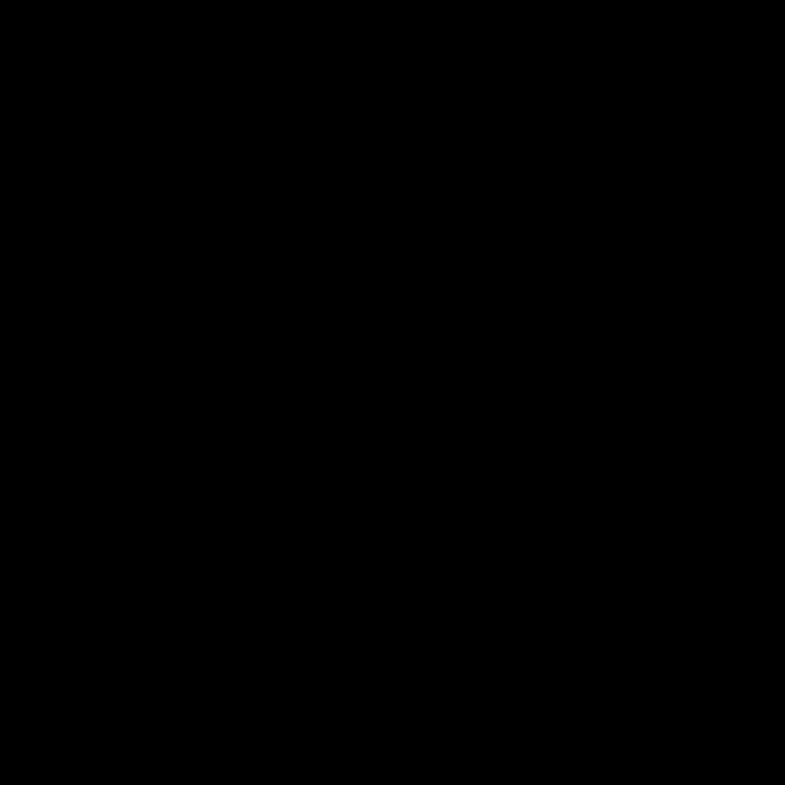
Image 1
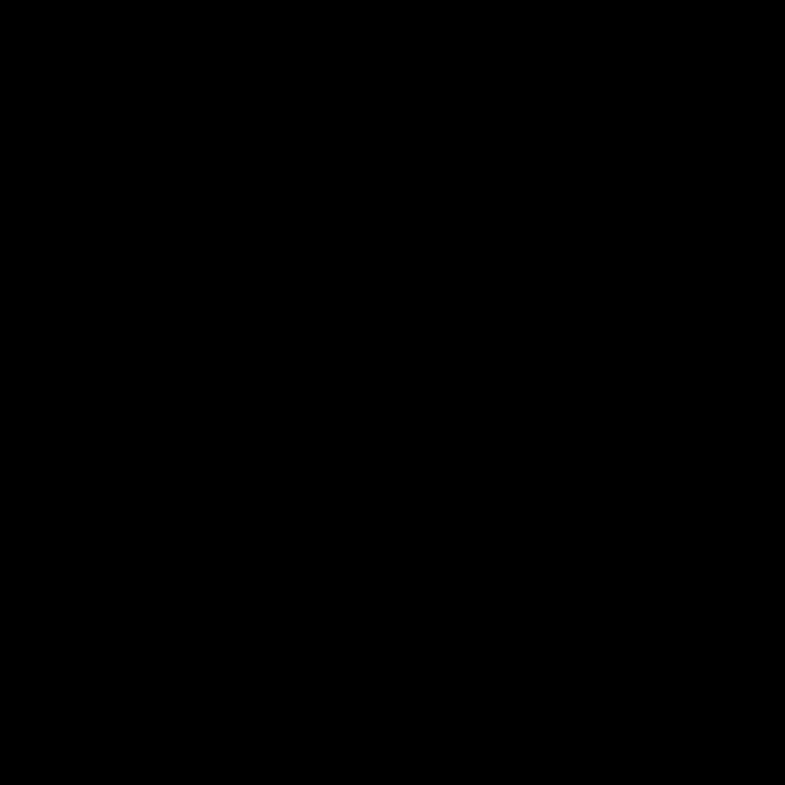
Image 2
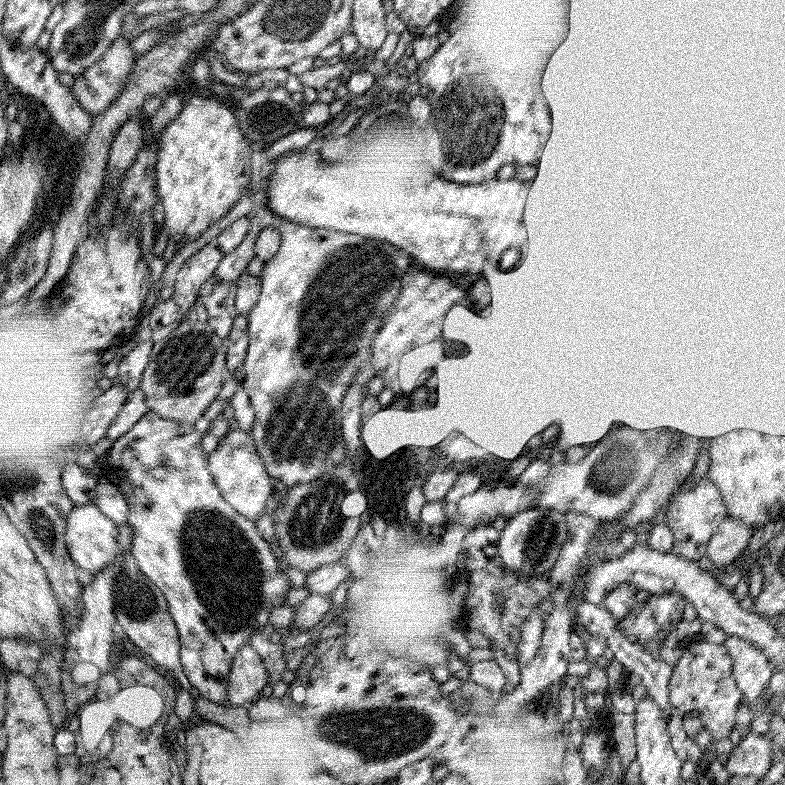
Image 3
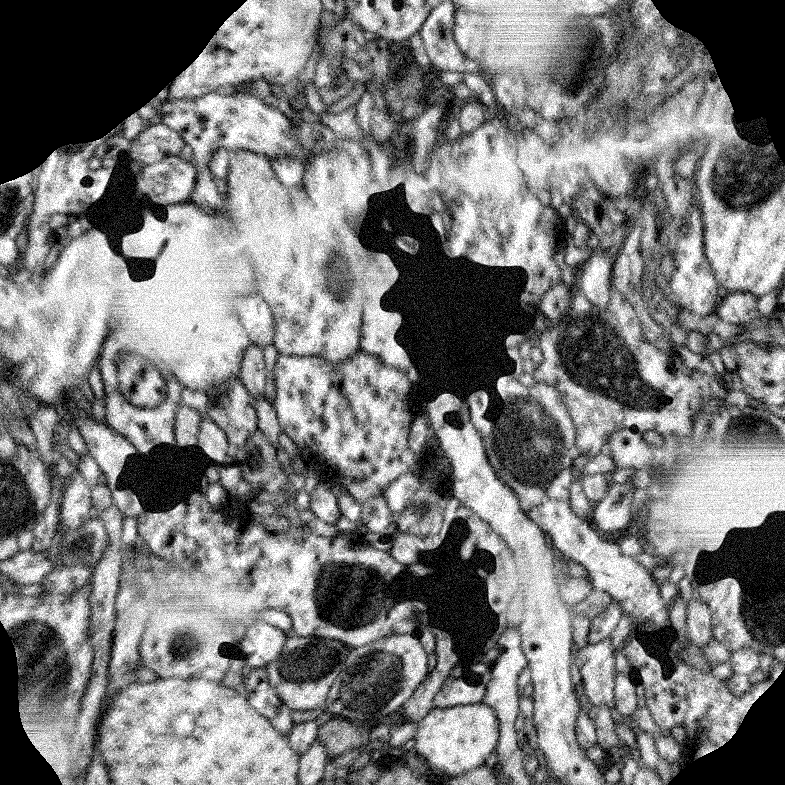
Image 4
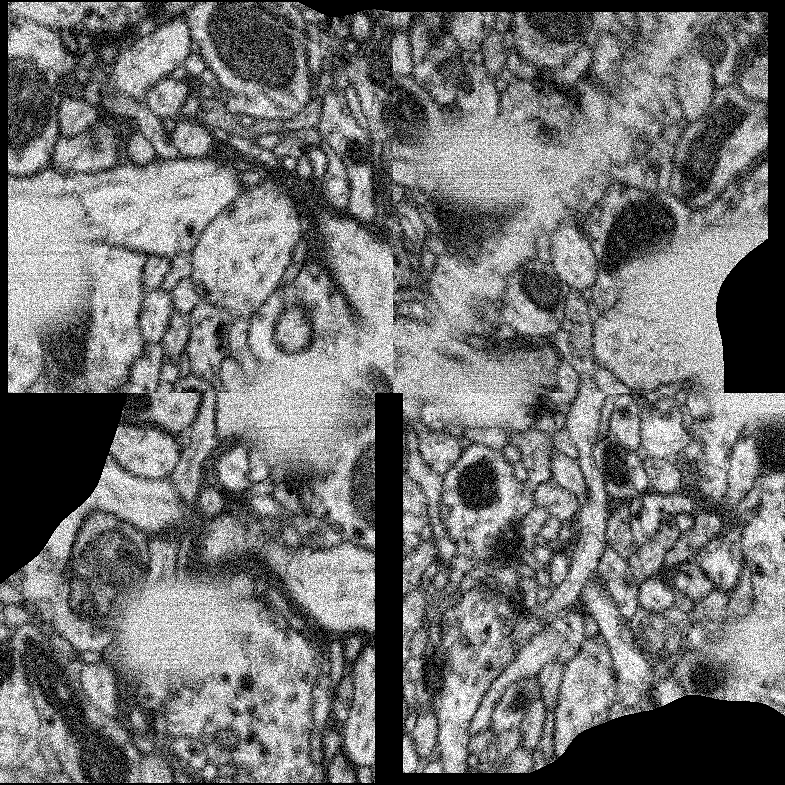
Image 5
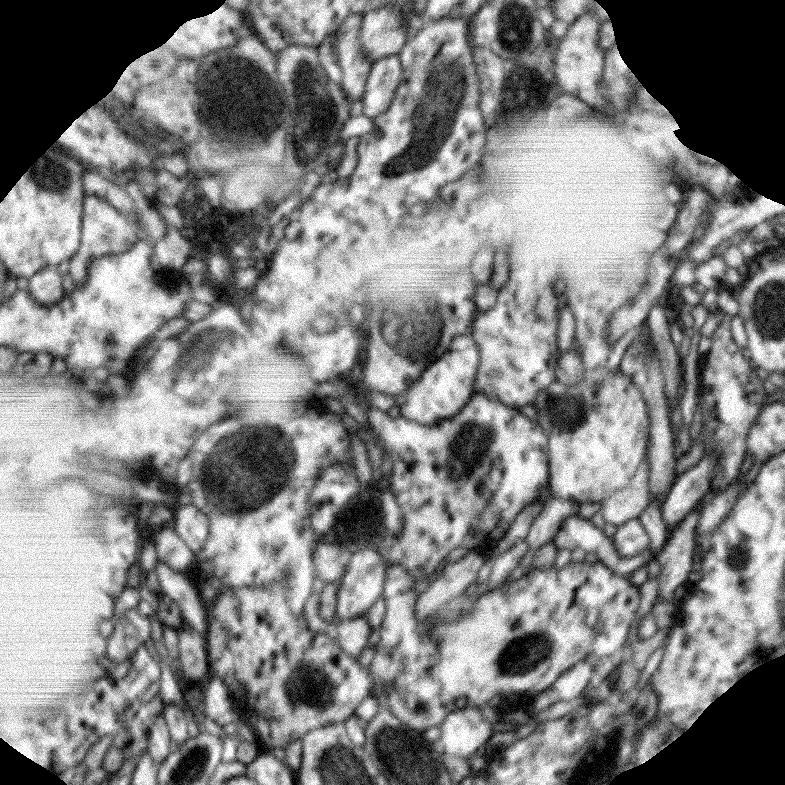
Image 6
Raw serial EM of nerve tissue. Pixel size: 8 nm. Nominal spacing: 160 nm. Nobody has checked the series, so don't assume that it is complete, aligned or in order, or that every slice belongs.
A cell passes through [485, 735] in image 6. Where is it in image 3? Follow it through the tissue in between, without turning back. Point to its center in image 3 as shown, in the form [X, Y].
[93, 536]

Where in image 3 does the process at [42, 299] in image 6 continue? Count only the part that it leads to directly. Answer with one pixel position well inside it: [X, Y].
[729, 542]

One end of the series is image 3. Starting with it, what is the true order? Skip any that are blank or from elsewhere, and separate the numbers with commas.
3, 5, 4, 6

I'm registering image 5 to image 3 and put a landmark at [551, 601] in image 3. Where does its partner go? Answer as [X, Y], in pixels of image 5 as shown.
[591, 498]

